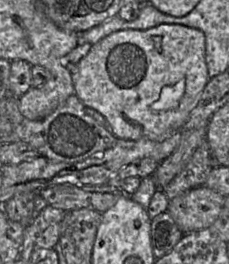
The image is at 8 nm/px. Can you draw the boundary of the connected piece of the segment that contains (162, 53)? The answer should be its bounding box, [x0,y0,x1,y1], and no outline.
[72,24,209,142]

